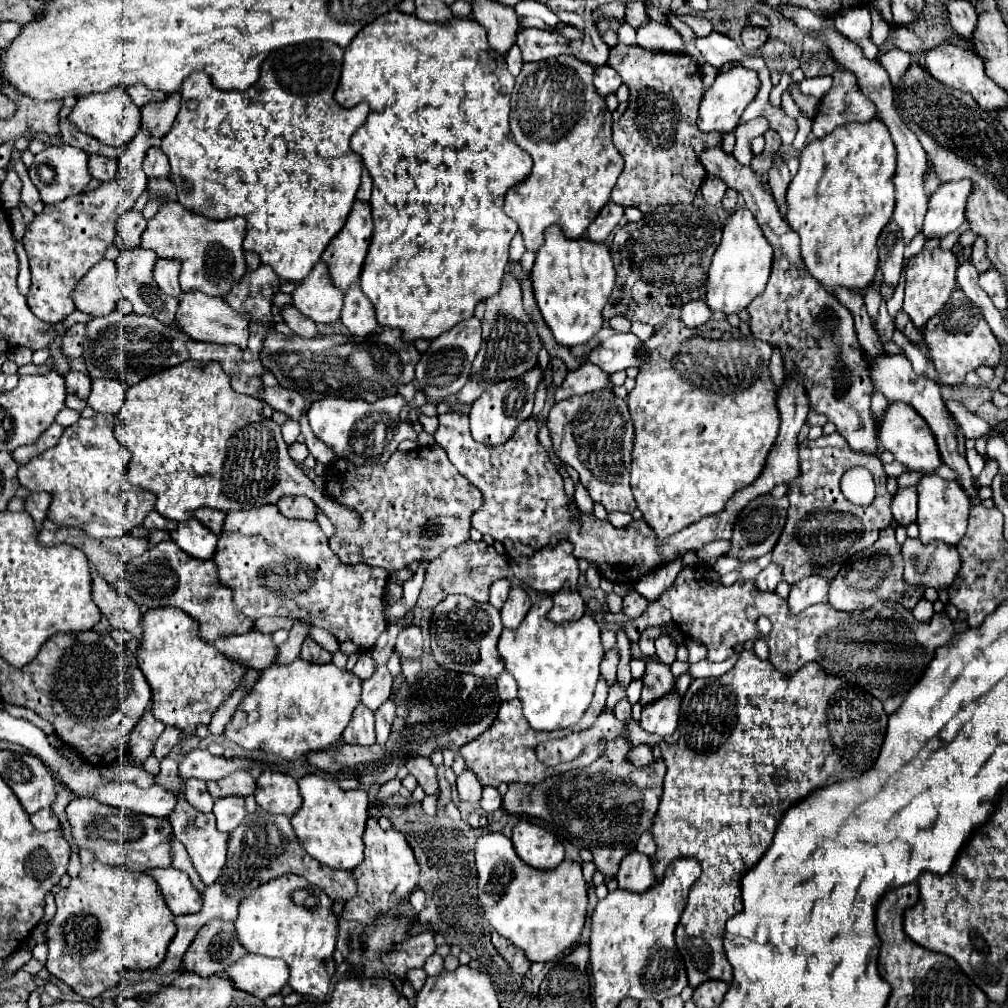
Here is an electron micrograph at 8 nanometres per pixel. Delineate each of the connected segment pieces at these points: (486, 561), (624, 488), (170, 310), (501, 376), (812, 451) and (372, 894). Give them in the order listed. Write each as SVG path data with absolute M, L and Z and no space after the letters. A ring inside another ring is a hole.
M463 544L457 548L449 548L429 562L417 606L435 608L435 604L439 604L449 594L465 594L475 602L487 602L489 586L499 578L507 578L507 572L509 572L507 558L499 556L493 548L485 548L485 544Z
M609 390L571 396L553 404L549 410L547 428L559 460L579 472L581 484L589 490L589 496L595 502L601 502L607 512L619 510L631 514L635 510L627 472L631 464L633 424L625 400L617 398Z
M124 250L120 251L120 255L115 260L117 266L117 288L119 292L133 304L133 312L135 314L145 314L145 316L153 316L157 318L161 324L175 328L177 326L177 306L179 306L179 298L171 298L165 292L159 292L157 284L151 278L151 268L155 266L155 254L147 252L147 250Z
M505 274L501 290L495 296L489 296L485 300L485 316L481 324L483 324L483 344L473 360L473 368L471 368L467 384L455 396L457 404L473 404L487 386L503 382L503 380L519 378L537 366L541 340L527 312L523 310L521 286L511 274Z
M837 432L799 444L799 476L791 480L787 490L787 498L791 502L787 510L787 522L775 548L771 550L771 562L783 568L783 580L787 584L795 584L809 574L833 580L845 560L849 560L855 552L871 546L877 540L879 530L889 526L893 518L893 496L887 492L885 482L887 476L881 460L877 456L851 452L843 436ZM853 466L871 470L875 478L877 496L871 506L853 506L839 488L843 472Z
M375 818L367 820L365 860L355 866L351 874L357 882L357 892L345 902L341 918L355 920L359 924L369 924L375 916L383 916L391 904L397 904L403 896L409 896L419 882L419 866L405 836L397 830L383 830Z

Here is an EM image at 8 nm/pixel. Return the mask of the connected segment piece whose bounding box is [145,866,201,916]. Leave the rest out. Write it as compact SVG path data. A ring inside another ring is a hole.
M169 866L169 868L151 868L145 870L145 874L149 874L157 882L165 898L165 904L175 916L199 912L201 896L183 870L175 870L173 866Z

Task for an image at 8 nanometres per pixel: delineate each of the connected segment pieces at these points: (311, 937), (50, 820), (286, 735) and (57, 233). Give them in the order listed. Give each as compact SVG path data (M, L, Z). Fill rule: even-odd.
M283 874L281 878L263 884L255 896L247 896L239 906L239 916L235 920L239 942L251 954L283 958L289 966L287 984L293 992L323 1000L335 972L333 952L337 940L337 916L333 914L331 904L331 898L323 894L321 888L313 888L301 876ZM301 890L307 890L309 894L303 896L303 900L297 900L295 894L301 894Z
M41 808L39 812L35 812L35 814L31 816L31 822L33 822L33 826L35 826L39 832L59 830L59 820L57 820L57 816L53 814L51 808Z
M297 658L293 664L287 666L271 664L269 668L261 670L261 678L253 686L253 692L235 710L231 722L225 726L225 736L245 750L263 750L267 754L285 760L297 760L303 754L325 750L331 744L335 744L341 738L359 702L361 702L361 680L353 672L339 670L335 664L313 664L301 658Z
M141 128L131 144L125 148L125 154L119 162L119 172L113 180L101 184L93 192L77 194L57 204L45 204L43 212L35 214L23 236L25 252L31 266L31 290L27 294L27 302L31 312L43 322L59 324L75 310L71 290L85 276L87 270L103 260L105 250L115 242L117 222L133 208L135 200L147 188L147 176L141 168L141 162L143 152L151 146L153 144L151 140L147 140L147 132L143 132Z

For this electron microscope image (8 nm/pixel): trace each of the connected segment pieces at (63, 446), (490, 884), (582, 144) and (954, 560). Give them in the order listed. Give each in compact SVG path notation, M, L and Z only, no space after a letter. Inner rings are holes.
M95 414L93 418L79 418L73 426L63 430L59 444L39 456L35 456L29 464L19 466L19 482L31 492L47 492L51 494L51 506L47 518L51 518L59 526L79 528L91 538L119 538L131 532L131 528L141 526L145 516L155 508L155 494L133 486L127 480L127 464L129 454L113 434L115 414Z
M493 832L477 838L475 866L477 894L487 922L497 934L521 948L531 962L549 962L577 942L587 914L587 882L579 862L563 860L551 872L531 872L515 856L511 840Z
M559 56L555 58L555 66L547 66L545 62L523 64L511 94L509 124L517 146L533 158L533 172L529 178L511 188L505 196L505 214L519 224L525 248L537 252L543 244L545 230L553 224L559 224L565 238L581 238L609 202L611 190L623 170L623 158L611 140L611 112L607 110L605 98L599 96L593 86L593 66L575 56Z
M919 538L905 540L903 560L903 578L909 586L931 586L935 590L951 588L961 564L955 546L943 544L939 540L923 544Z

